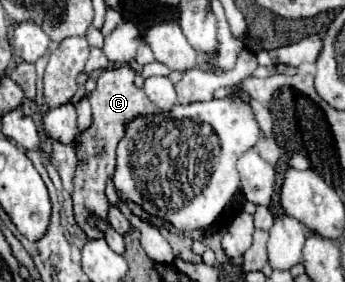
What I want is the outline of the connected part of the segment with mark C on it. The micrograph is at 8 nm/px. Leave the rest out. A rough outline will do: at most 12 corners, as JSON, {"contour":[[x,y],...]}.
{"contour":[[130,66],[110,68],[88,94],[94,124],[76,146],[76,222],[106,218],[104,194],[126,126],[156,112]]}

